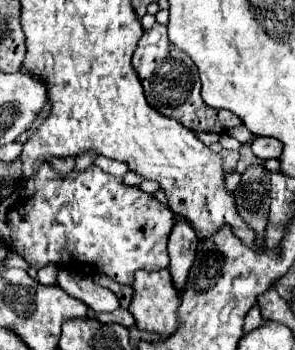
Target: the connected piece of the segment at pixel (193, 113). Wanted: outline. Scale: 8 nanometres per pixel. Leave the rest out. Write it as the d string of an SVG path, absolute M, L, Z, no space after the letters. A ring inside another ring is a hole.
M155 24L151 30L147 30L133 56L133 68L141 80L145 98L151 108L155 108L159 114L169 116L177 122L181 122L185 128L193 132L217 132L223 134L233 126L239 126L241 120L233 116L233 112L225 110L215 110L209 108L199 94L199 76L197 70L189 70L189 56L181 50L177 50L169 38L167 38L167 28L163 24Z

